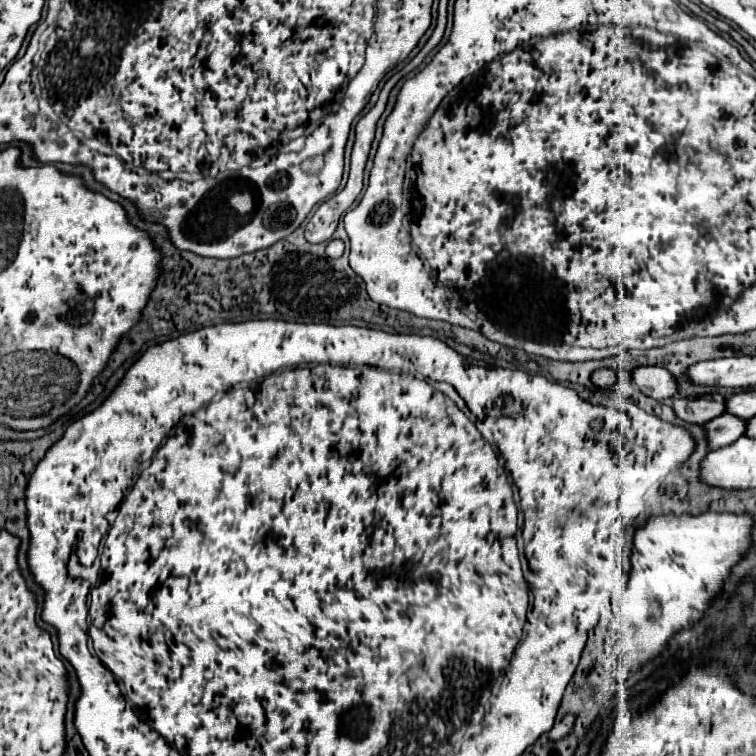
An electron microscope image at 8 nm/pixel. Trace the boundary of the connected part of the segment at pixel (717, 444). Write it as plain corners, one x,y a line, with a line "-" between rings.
723,413
717,419
709,421
709,425
705,425
705,429
707,429
709,447
715,451
715,449
721,449
721,447
737,441
741,435
745,435
747,419

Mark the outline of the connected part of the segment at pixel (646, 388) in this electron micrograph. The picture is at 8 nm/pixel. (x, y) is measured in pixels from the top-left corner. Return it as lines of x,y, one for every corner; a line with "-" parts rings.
637,367
633,371
633,381
647,397
655,401
663,403
679,397
679,383
665,367

